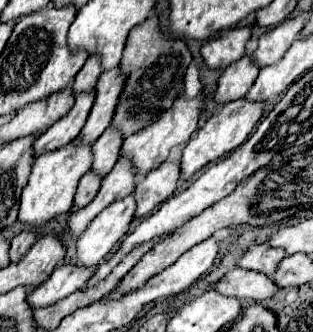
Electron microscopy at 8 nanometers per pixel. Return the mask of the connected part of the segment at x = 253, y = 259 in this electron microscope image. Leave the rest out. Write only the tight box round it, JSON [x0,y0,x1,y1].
[238,244,286,276]

